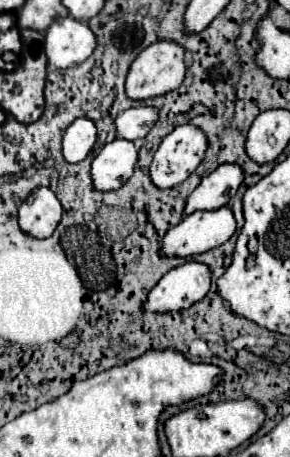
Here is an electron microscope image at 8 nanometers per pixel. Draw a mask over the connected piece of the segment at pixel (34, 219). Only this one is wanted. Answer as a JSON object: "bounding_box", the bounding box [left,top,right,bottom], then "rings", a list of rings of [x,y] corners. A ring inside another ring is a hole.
{"bounding_box":[19,187,63,239],"rings":[[[37,187],[19,209],[19,225],[25,233],[45,239],[53,235],[61,213],[63,207],[55,193],[49,187]]]}

